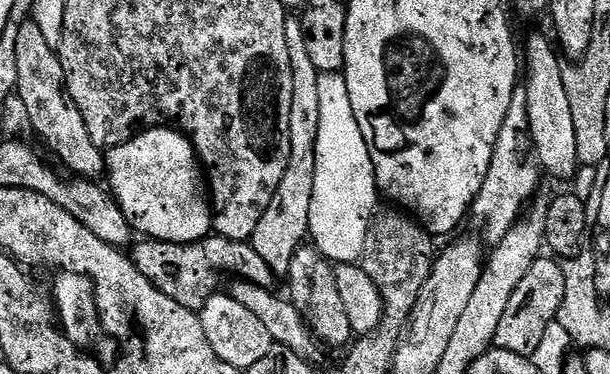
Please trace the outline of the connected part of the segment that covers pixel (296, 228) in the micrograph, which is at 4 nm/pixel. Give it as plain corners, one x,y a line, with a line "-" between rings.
290,19
286,23
286,48
290,51
294,75
294,95
290,99
290,163
250,242
254,251
266,259
266,267
270,267
270,271
277,275
286,275
290,271
290,259
294,259
309,236
310,199
314,199
318,143
318,79
321,75
306,51
304,26
299,20

